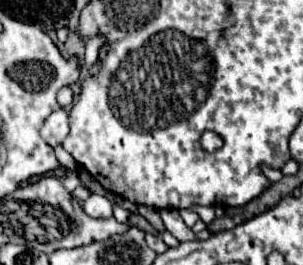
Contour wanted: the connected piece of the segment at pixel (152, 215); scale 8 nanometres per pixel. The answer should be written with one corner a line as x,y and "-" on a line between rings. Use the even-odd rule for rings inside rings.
137,204
137,212
139,212
143,218
147,218
159,232
165,230
165,228
163,228
163,222
161,222
161,216
159,216
159,210
149,208
149,206
143,206
143,204

